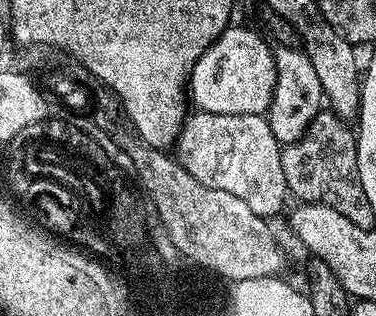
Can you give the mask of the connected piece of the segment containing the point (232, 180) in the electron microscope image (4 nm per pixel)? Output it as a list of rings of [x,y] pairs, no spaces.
[[[196,111],[185,118],[174,144],[174,158],[182,163],[190,177],[200,179],[210,189],[240,195],[254,213],[273,217],[290,199],[286,175],[282,173],[282,145],[270,133],[264,115],[231,115]]]

